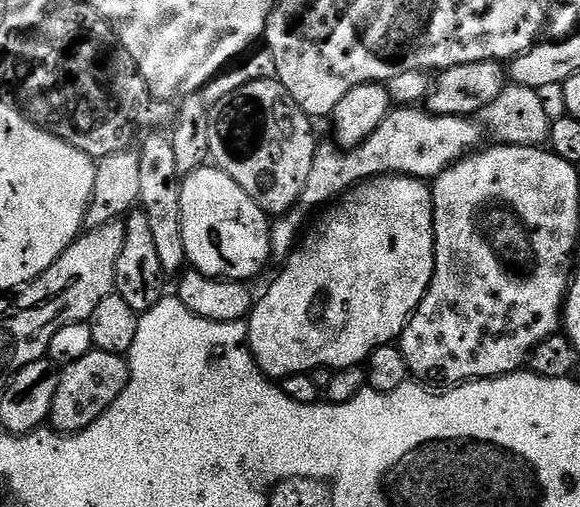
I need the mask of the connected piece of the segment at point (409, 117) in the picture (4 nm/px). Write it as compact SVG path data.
M399 106L387 115L377 130L373 130L368 140L361 142L361 146L344 150L331 142L320 143L298 206L271 224L272 257L283 262L295 251L304 231L302 208L322 209L340 199L343 193L350 192L355 185L374 180L376 176L412 176L424 182L434 181L455 161L474 153L480 147L482 136L485 136L484 129L466 116L432 116L419 106Z

